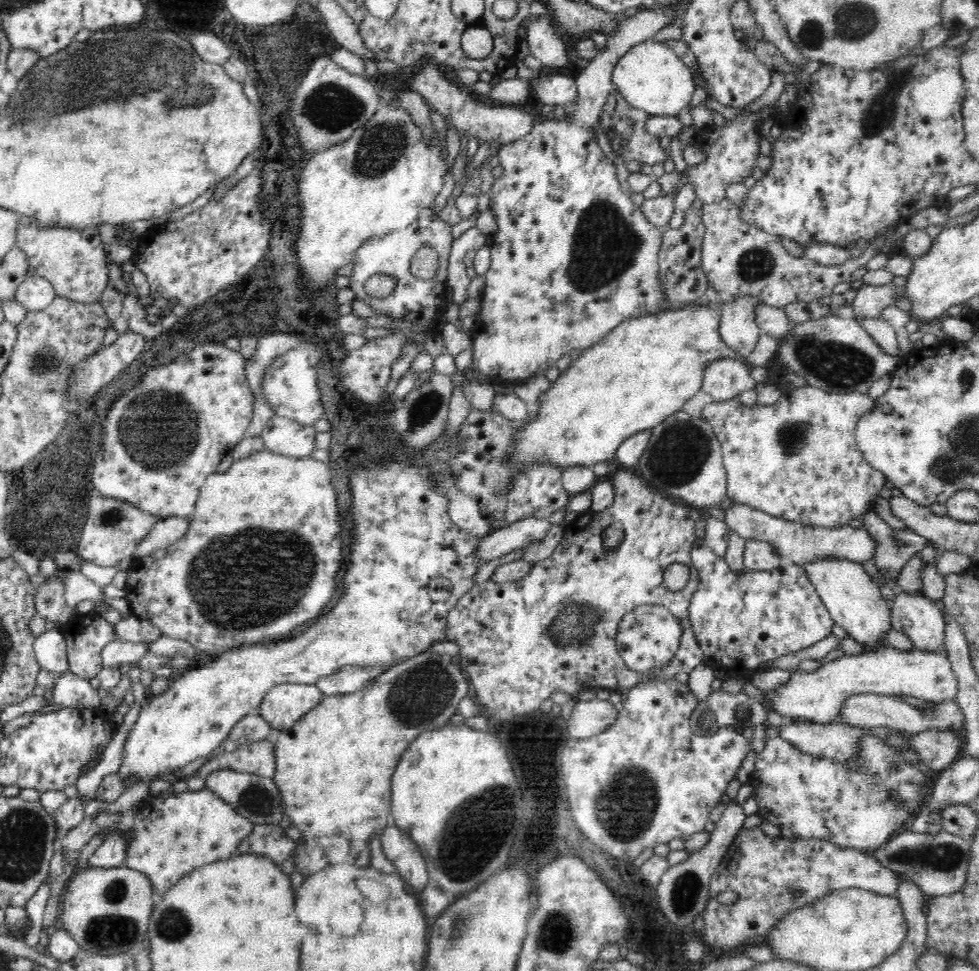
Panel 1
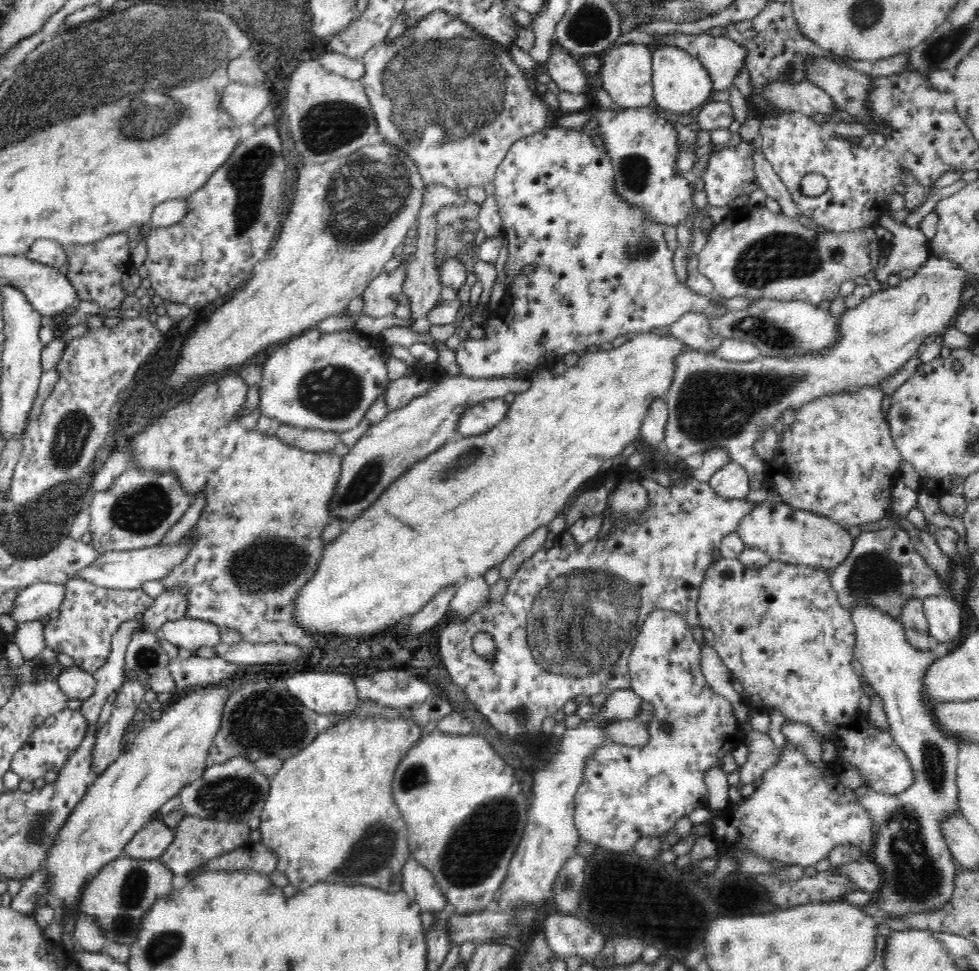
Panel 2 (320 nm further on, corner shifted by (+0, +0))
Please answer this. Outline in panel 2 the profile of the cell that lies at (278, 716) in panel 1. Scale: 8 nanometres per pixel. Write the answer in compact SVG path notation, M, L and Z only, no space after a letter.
M320 670L292 674L286 679L286 686L292 696L298 698L300 703L318 714L329 716L336 713L345 714L348 711L353 711L360 702L356 683L347 670L340 673L335 670Z

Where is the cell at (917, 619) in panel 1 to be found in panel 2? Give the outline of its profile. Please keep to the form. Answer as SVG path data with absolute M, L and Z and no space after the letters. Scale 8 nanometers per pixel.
M930 596L921 602L928 619L928 634L935 642L953 641L962 632L962 603L952 597Z

